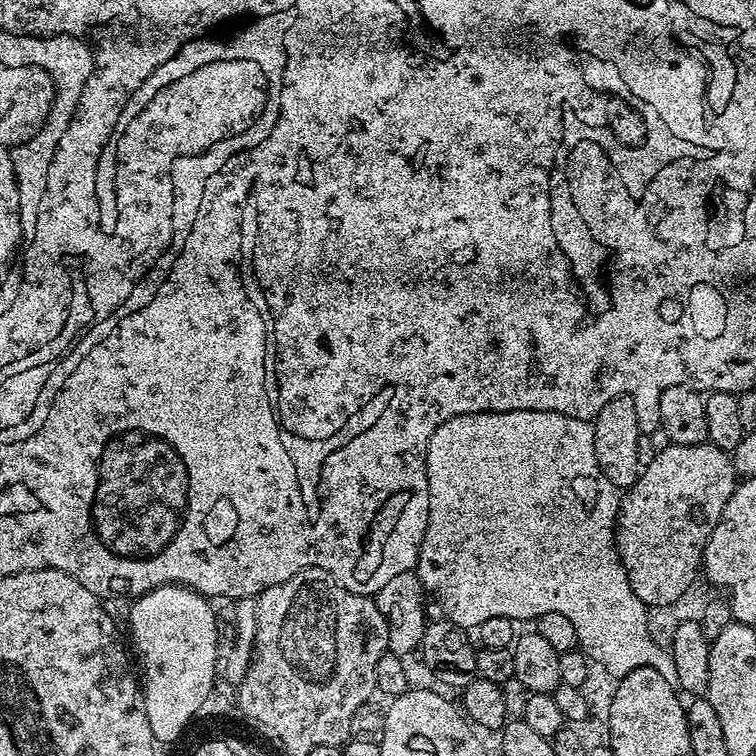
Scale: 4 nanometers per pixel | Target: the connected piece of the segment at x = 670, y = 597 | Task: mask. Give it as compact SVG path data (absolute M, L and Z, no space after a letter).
M707 442L695 444L694 446L686 446L685 444L669 443L668 448L664 448L653 455L650 463L643 465L640 477L634 482L634 486L627 489L620 496L620 510L616 513L616 549L620 555L622 566L628 575L630 586L634 590L634 594L638 594L645 606L649 609L664 608L667 604L676 604L684 596L684 591L691 586L696 580L696 572L701 571L702 561L704 559L704 547L708 544L710 534L714 530L714 526L718 526L718 522L722 518L722 510L726 510L726 502L730 498L730 494L736 489L738 477L734 467L734 460L729 453L723 452L720 448L714 447L713 444Z

